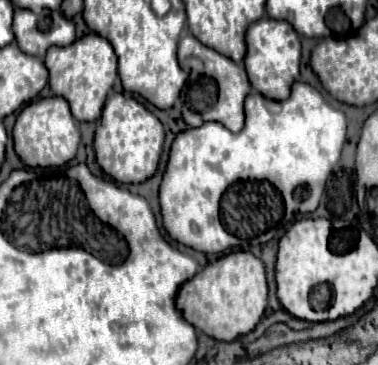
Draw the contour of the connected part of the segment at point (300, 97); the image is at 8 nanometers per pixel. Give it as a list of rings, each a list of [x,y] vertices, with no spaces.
[[[296,81],[292,85],[292,93],[286,101],[272,101],[272,99],[266,99],[264,95],[260,95],[260,93],[250,93],[248,99],[246,99],[246,107],[248,107],[248,121],[246,121],[246,125],[240,133],[230,133],[220,123],[204,123],[202,127],[186,129],[172,143],[170,159],[168,159],[166,173],[164,173],[162,185],[160,185],[160,207],[162,207],[164,229],[168,231],[168,235],[174,241],[178,241],[182,245],[188,245],[188,247],[192,247],[196,251],[202,251],[202,253],[222,253],[222,251],[228,251],[228,249],[246,249],[248,251],[250,247],[266,245],[276,235],[282,235],[286,231],[286,227],[290,227],[292,215],[298,215],[298,213],[304,215],[304,213],[316,211],[318,203],[320,203],[320,197],[324,193],[326,181],[332,175],[332,169],[338,163],[344,141],[346,141],[346,117],[344,117],[344,113],[334,109],[330,103],[326,103],[324,97],[320,95],[320,91],[316,91],[308,83]]]

